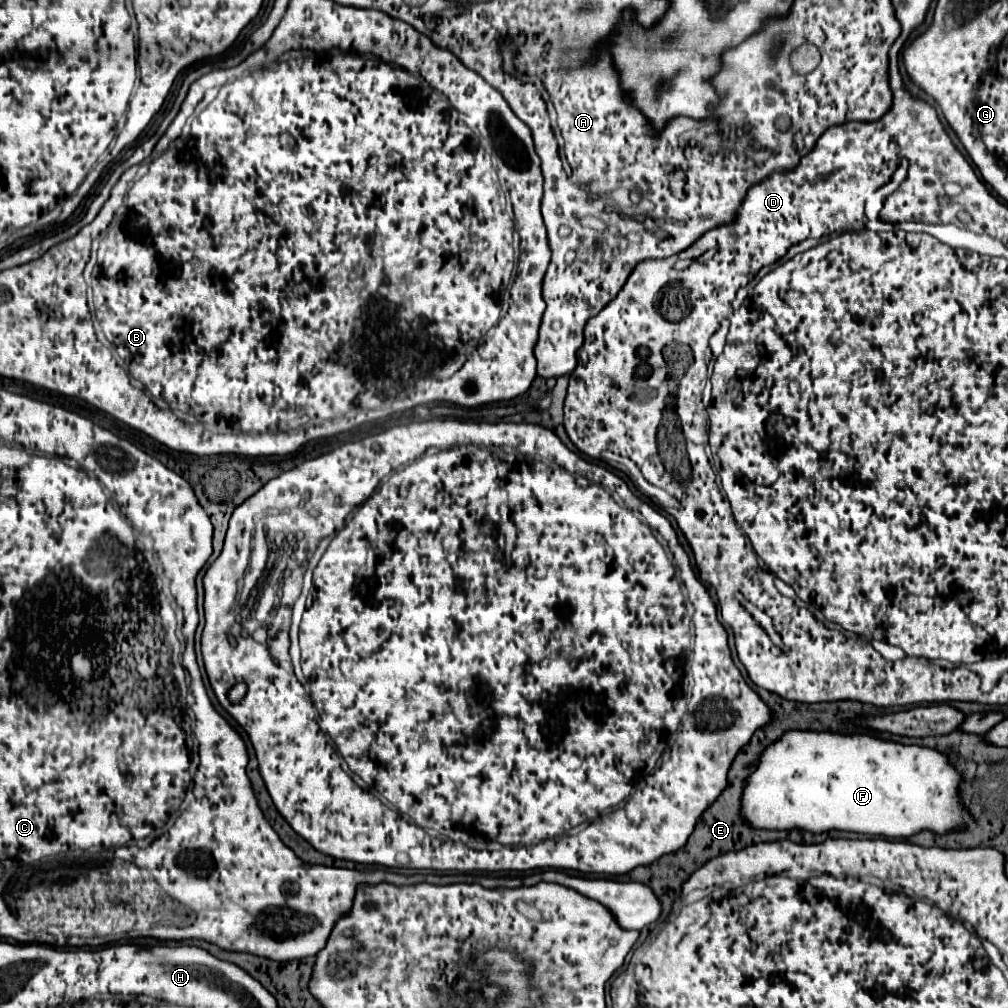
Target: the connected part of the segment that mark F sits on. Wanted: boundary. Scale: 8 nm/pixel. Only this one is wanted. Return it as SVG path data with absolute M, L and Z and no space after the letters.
M788 731L776 743L766 747L760 757L756 773L748 777L742 793L742 815L744 819L760 829L806 829L812 833L842 829L868 835L890 835L910 837L922 829L934 833L948 833L954 827L968 825L972 815L962 807L958 799L960 773L950 765L942 753L884 741L866 733L838 735L838 733L816 733L816 731Z

